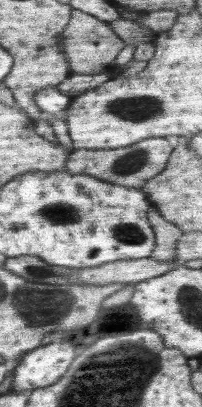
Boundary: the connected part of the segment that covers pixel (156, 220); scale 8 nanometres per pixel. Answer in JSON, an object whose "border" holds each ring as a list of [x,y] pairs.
{"border":[[[154,208],[148,211],[148,222],[155,233],[156,244],[150,258],[158,262],[177,262],[176,260],[176,242],[183,232],[172,222],[164,220],[162,214]]]}

